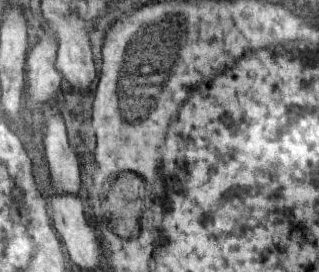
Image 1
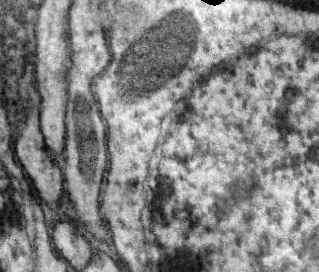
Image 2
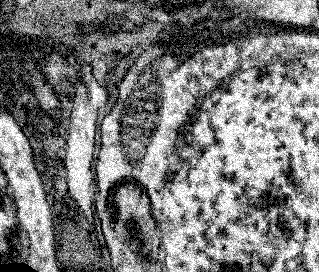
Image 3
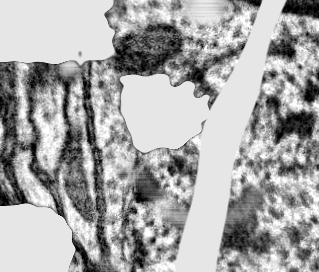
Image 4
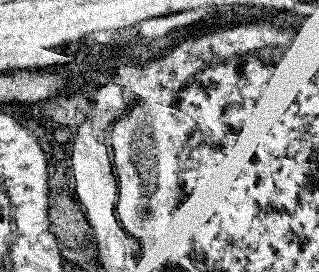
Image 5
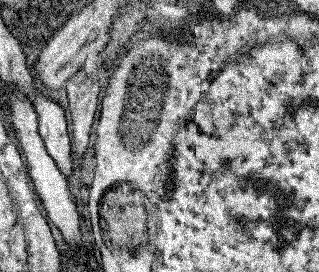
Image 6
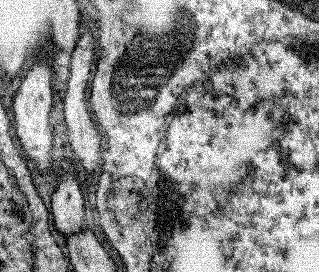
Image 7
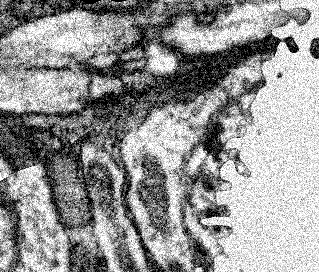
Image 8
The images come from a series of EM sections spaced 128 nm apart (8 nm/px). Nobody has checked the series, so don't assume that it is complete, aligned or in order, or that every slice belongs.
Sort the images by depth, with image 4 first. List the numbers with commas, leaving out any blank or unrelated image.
4, 2, 7, 1, 6, 3, 5, 8

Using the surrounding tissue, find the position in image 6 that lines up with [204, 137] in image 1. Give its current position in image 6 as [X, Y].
[205, 126]

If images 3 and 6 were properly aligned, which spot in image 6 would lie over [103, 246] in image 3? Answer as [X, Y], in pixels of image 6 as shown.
[102, 257]

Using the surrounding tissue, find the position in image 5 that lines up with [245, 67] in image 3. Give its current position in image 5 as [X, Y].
[216, 51]

